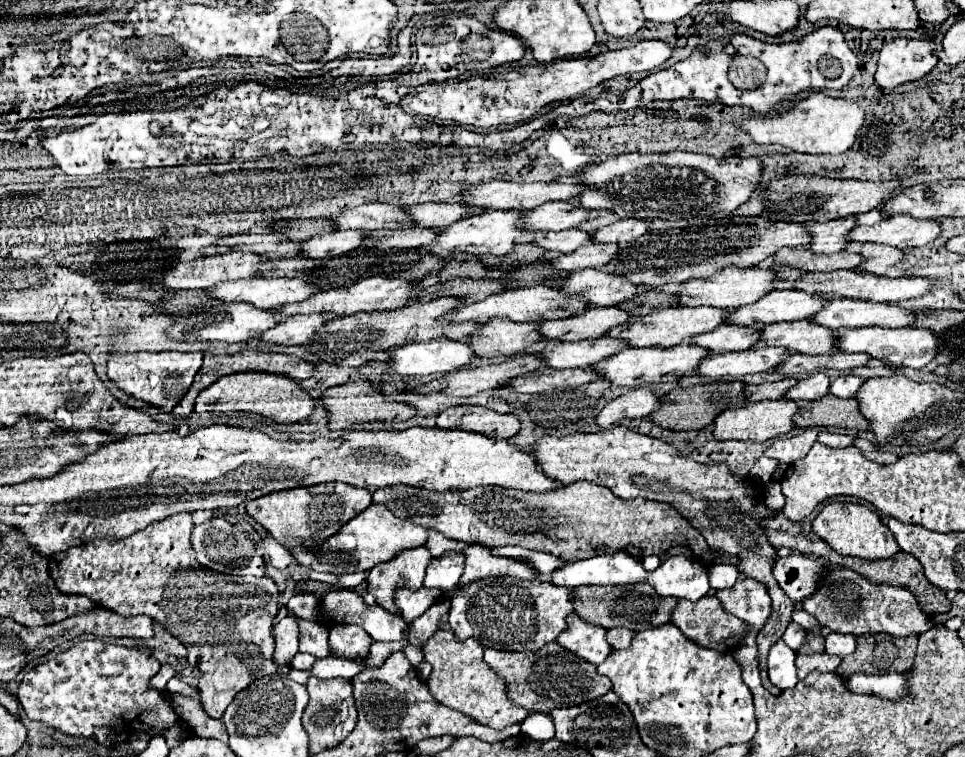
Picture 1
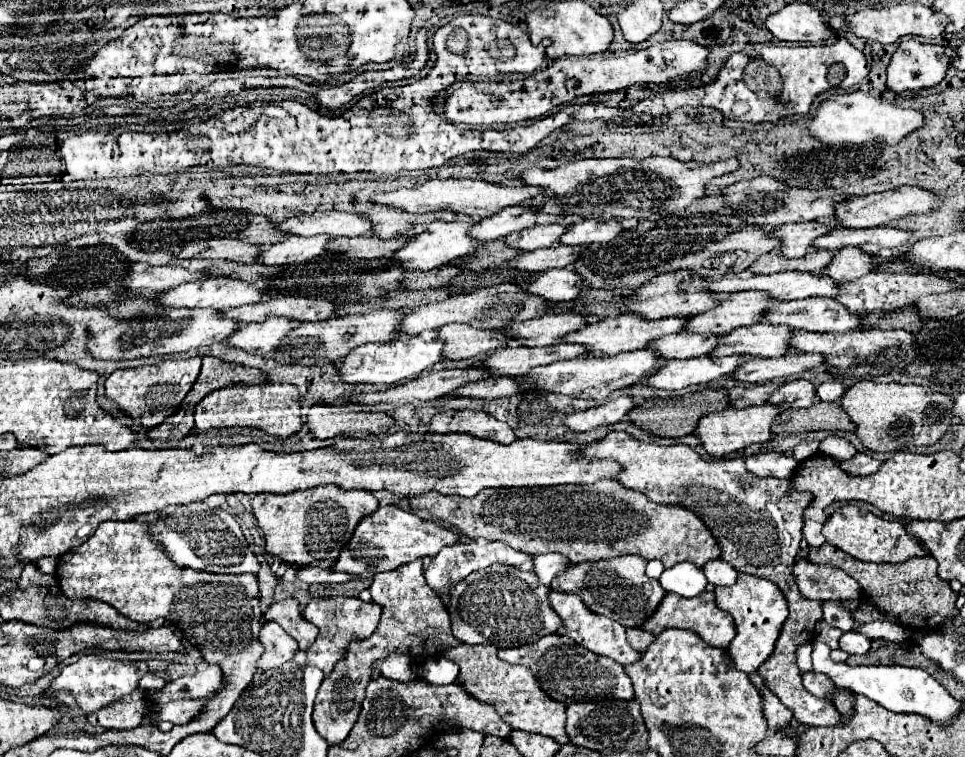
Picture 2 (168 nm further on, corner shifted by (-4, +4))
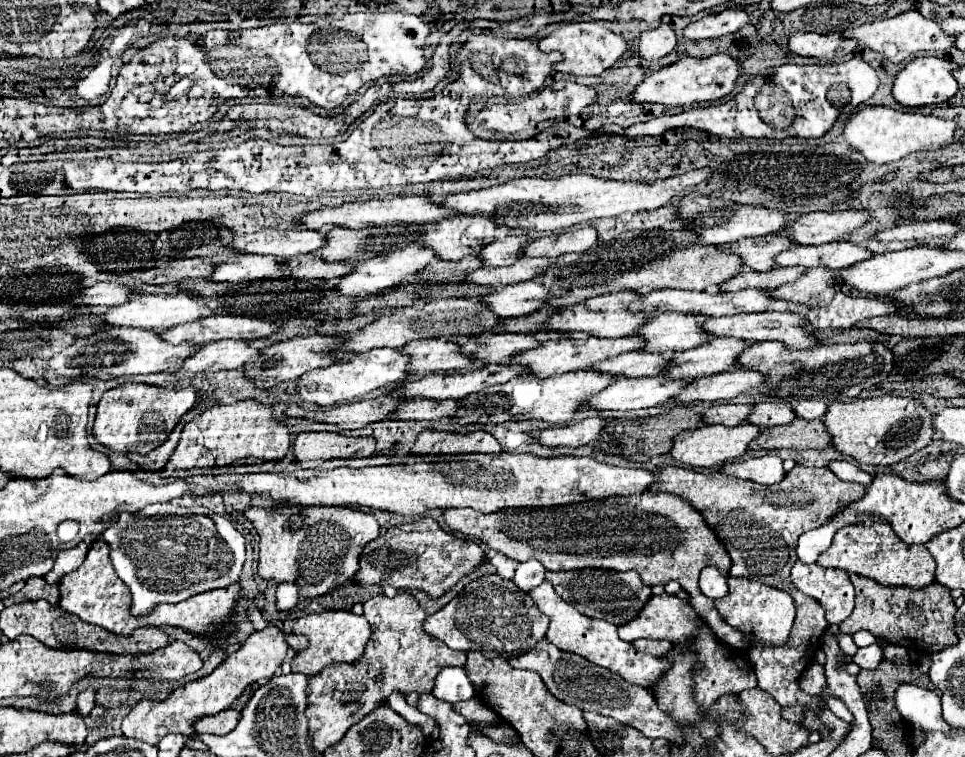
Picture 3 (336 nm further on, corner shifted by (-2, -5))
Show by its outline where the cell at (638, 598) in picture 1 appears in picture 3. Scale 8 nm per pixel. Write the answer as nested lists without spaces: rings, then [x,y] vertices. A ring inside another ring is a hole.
[[[580,569],[580,571],[558,571],[546,573],[546,581],[550,581],[556,593],[572,603],[582,615],[592,619],[604,619],[616,627],[626,625],[634,617],[638,617],[640,609],[644,609],[646,601],[650,601],[652,591],[636,571],[610,571],[610,569]]]

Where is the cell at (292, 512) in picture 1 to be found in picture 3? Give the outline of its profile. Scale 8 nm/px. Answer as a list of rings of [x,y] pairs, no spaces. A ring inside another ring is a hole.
[[[276,505],[276,507],[250,507],[244,511],[248,521],[260,535],[260,561],[258,575],[276,583],[298,583],[304,597],[318,597],[348,581],[358,571],[358,557],[364,545],[380,535],[378,521],[372,513],[352,507],[302,507],[302,505]]]

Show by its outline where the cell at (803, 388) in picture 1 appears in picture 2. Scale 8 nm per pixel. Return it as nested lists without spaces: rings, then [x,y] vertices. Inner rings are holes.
[[[794,380],[782,384],[770,398],[768,404],[774,404],[782,410],[788,408],[808,408],[814,402],[814,384],[810,380]]]

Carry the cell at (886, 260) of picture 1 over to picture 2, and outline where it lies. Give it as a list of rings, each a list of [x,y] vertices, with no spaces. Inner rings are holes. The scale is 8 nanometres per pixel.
[[[840,248],[834,252],[830,264],[818,272],[822,278],[832,278],[836,284],[846,284],[874,270],[874,258],[858,248]]]

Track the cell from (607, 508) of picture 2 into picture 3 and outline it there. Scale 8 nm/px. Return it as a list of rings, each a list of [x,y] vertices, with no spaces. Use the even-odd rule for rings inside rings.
[[[644,491],[628,497],[606,497],[600,501],[582,501],[576,505],[558,505],[552,509],[502,509],[500,513],[488,513],[488,515],[476,513],[476,509],[444,509],[442,517],[452,531],[460,531],[470,539],[480,541],[488,549],[500,551],[502,555],[514,561],[524,563],[528,559],[538,559],[548,571],[570,571],[570,569],[586,569],[586,567],[616,569],[616,571],[636,569],[642,581],[650,587],[666,585],[670,579],[676,579],[682,585],[682,589],[690,593],[690,603],[696,607],[704,623],[716,633],[716,637],[736,649],[746,649],[746,641],[740,637],[742,633],[722,621],[722,617],[714,607],[714,601],[704,597],[698,587],[698,575],[702,567],[712,565],[726,575],[730,569],[730,555],[716,539],[716,535],[708,529],[702,515],[690,503],[682,501],[676,495]]]

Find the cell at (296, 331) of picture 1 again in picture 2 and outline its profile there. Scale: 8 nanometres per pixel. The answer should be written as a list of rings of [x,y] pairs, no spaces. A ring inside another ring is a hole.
[[[272,318],[258,324],[242,324],[242,328],[238,328],[226,342],[228,346],[240,348],[244,352],[264,356],[278,348],[282,336],[292,330],[290,324],[292,320],[286,318]]]

